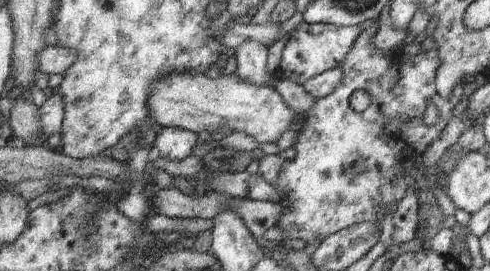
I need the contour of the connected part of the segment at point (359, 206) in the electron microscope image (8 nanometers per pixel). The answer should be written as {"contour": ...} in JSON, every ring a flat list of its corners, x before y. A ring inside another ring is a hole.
{"contour":[[378,19,377,20,370,20,370,23,366,25,366,29,362,29,362,33,358,33,358,39,354,41,354,45,352,45,352,49,348,53,346,53,346,57,344,57,344,61,338,65,338,68,340,68,340,71,342,71,342,79,338,81,338,87,335,87,334,91,330,93,330,95,326,95,326,97,322,97,320,99,316,99,316,103,311,106,311,108,304,112,302,115,305,118,304,125,301,126,300,131,298,131,296,142,293,146,287,148,282,155,285,158,285,161,282,164,281,171,279,173,279,176,273,184,271,184,276,190,283,193,282,200,280,201,280,205,284,207,282,209,282,215,280,215,280,221,274,225,274,227,279,228,285,235,286,239,301,239,304,240,305,243,314,243,316,239,319,239,322,241,323,239,326,239,329,235,332,235,333,233,338,233,338,231,342,231,343,229,348,229,348,227,352,227,352,225,358,225,358,223,376,223,379,222,377,219,377,212,379,210,383,210,384,215,389,214,391,211,396,211,398,209,398,203,406,197,406,193,410,191,410,189,414,189,416,191,416,195,418,195,418,226,417,230,418,233,424,233,426,235,427,241,430,242,432,237,438,233,442,229,442,221,444,221,445,216,442,215,442,211,440,210,440,207,438,207,438,201,436,201,436,197,434,197,434,189,426,189,426,190,420,190,415,188,416,180,409,174,409,169,406,167,406,163,410,162,412,166,414,166,419,172,422,173,423,177,426,177,429,184,439,185,441,184,441,177,445,174,446,180,448,181,448,177,450,177,450,173,454,171,454,165,456,165,456,161,462,157,462,152,453,152,453,151,446,151,444,155,442,155,441,159,438,160,432,167,426,168,424,166,424,157,426,151,428,151,428,145,429,143,436,141,438,137,440,137,441,130,443,127,448,125,448,122,451,120,452,111,454,110,454,107,460,103,460,97,462,97,464,93,464,87,465,83,458,84,453,90,452,95,448,97,448,99,442,99,440,95,438,95,438,90,435,86,435,75,437,73,437,67,438,67,438,60,439,60,439,53,438,49,434,47,433,49,429,49,428,51,421,51,420,53,412,56,403,56,401,53,397,52,396,50,393,50,394,53,391,55,391,58,387,58,386,55,384,55,385,51,382,49,378,49,374,47,374,45,370,42,370,39,378,33,379,25,378,25],[354,91,366,91,368,95,370,95,370,105,368,105,368,108,362,112,354,111,352,107,350,107,350,96],[434,103,436,105,436,109,438,109,438,115,440,115,440,118,438,119,438,123,435,125,425,125,424,124,424,111,426,111,426,105]]}

